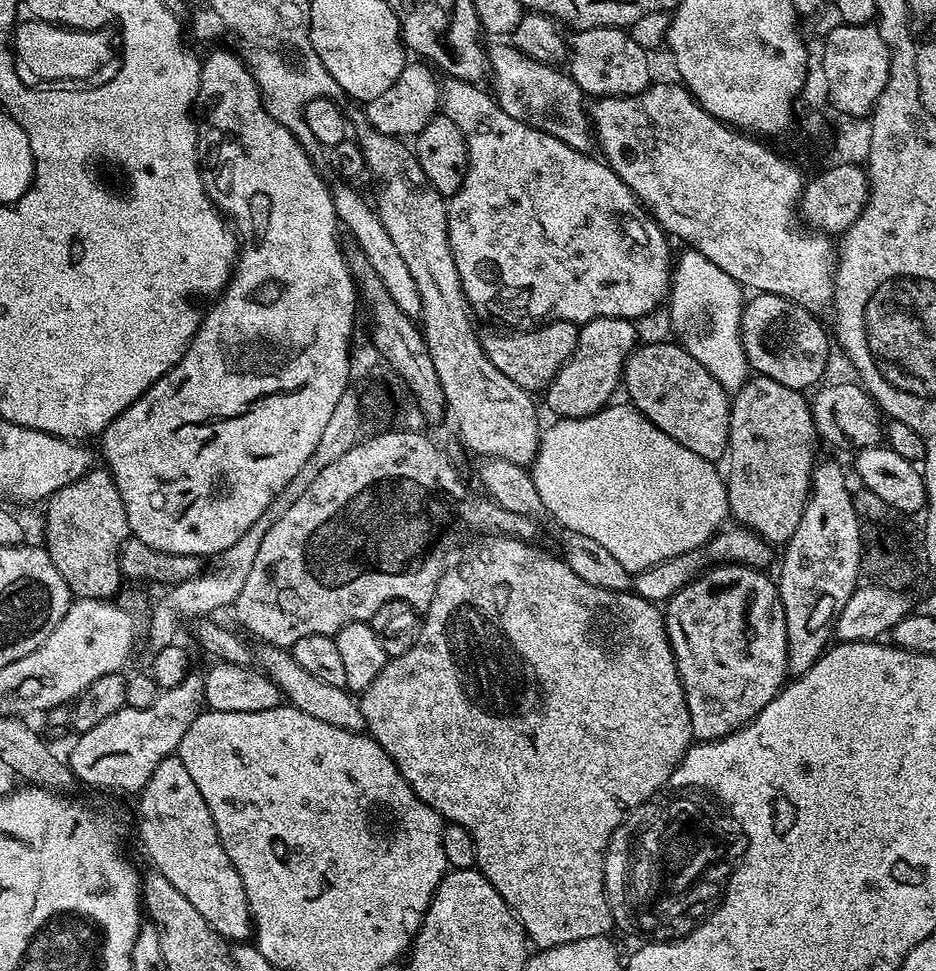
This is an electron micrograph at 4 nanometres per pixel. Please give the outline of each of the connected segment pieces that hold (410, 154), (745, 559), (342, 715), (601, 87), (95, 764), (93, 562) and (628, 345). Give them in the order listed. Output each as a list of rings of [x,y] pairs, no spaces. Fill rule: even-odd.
[[[361,123],[360,136],[358,135],[358,143],[362,154],[364,155],[364,163],[369,173],[376,175],[376,180],[380,183],[380,205],[378,211],[380,213],[380,221],[382,226],[386,226],[386,234],[390,234],[391,240],[394,242],[398,254],[402,254],[402,262],[406,262],[406,266],[410,270],[410,275],[414,278],[414,283],[418,286],[418,294],[420,295],[420,314],[419,323],[422,325],[424,341],[430,350],[430,358],[434,362],[434,370],[438,370],[438,382],[442,382],[442,394],[444,395],[444,406],[447,415],[452,416],[452,420],[456,423],[456,428],[460,431],[460,436],[464,439],[464,444],[472,452],[477,452],[480,458],[491,458],[501,456],[503,460],[509,460],[511,464],[521,466],[531,465],[536,458],[536,452],[540,449],[540,437],[542,435],[542,423],[540,424],[540,416],[536,413],[536,404],[533,393],[522,390],[522,386],[518,386],[515,382],[510,382],[510,378],[506,378],[506,374],[502,374],[502,370],[498,370],[494,366],[494,362],[490,362],[490,358],[486,358],[484,346],[481,337],[476,337],[476,332],[472,329],[474,325],[474,316],[468,306],[468,300],[464,297],[462,290],[462,282],[458,278],[458,266],[454,266],[454,254],[450,250],[450,242],[448,241],[448,206],[446,197],[438,190],[434,190],[434,186],[430,186],[430,178],[426,178],[426,174],[422,174],[422,166],[418,166],[415,151],[411,147],[408,148],[403,139],[395,136],[387,136],[386,134],[378,134],[367,123]]]
[[[743,526],[725,527],[716,533],[711,540],[705,542],[704,547],[695,548],[686,554],[678,554],[674,558],[666,558],[654,566],[644,568],[635,573],[634,591],[643,600],[660,606],[668,601],[678,590],[682,590],[690,582],[694,582],[710,566],[718,564],[745,564],[747,568],[767,569],[767,564],[772,560],[773,545],[764,541],[759,534],[751,532]]]
[[[264,646],[259,650],[261,651],[258,652],[258,664],[259,660],[261,664],[259,667],[280,687],[281,697],[292,707],[302,710],[302,714],[311,714],[314,718],[319,718],[320,721],[327,722],[330,726],[338,726],[342,730],[365,731],[362,710],[357,697],[347,688],[330,686],[327,682],[314,678],[314,674],[302,670],[302,666],[294,662],[289,649]]]
[[[582,28],[570,40],[570,59],[566,71],[574,78],[585,97],[637,96],[653,83],[649,53],[623,28]],[[572,56],[572,61],[571,60]]]
[[[189,674],[178,686],[165,688],[154,703],[133,712],[122,707],[110,718],[98,722],[94,730],[86,730],[75,737],[76,745],[66,756],[66,763],[81,785],[101,788],[104,792],[132,792],[138,794],[154,774],[158,762],[173,755],[182,742],[182,734],[190,730],[190,722],[205,711],[204,682],[199,675]]]
[[[93,466],[74,482],[49,496],[46,501],[48,509],[44,512],[44,540],[43,547],[48,549],[50,562],[58,566],[58,574],[66,582],[73,597],[77,600],[102,600],[115,597],[120,588],[120,547],[128,541],[128,519],[126,506],[122,506],[122,494],[118,494],[118,486],[114,482],[111,472],[104,466]]]
[[[594,318],[579,325],[580,333],[574,354],[558,370],[558,374],[548,384],[542,399],[548,403],[553,417],[579,420],[582,416],[593,416],[613,399],[612,396],[622,384],[624,364],[632,349],[637,347],[637,325],[631,320],[614,318]]]

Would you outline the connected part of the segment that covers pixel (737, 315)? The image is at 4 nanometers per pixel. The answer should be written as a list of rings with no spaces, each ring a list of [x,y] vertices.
[[[688,248],[677,255],[674,271],[670,276],[670,299],[667,301],[668,316],[677,332],[679,343],[691,356],[698,358],[714,378],[730,394],[736,393],[748,381],[750,369],[746,350],[740,337],[740,319],[746,303],[745,289],[730,274],[718,270],[706,254]]]

